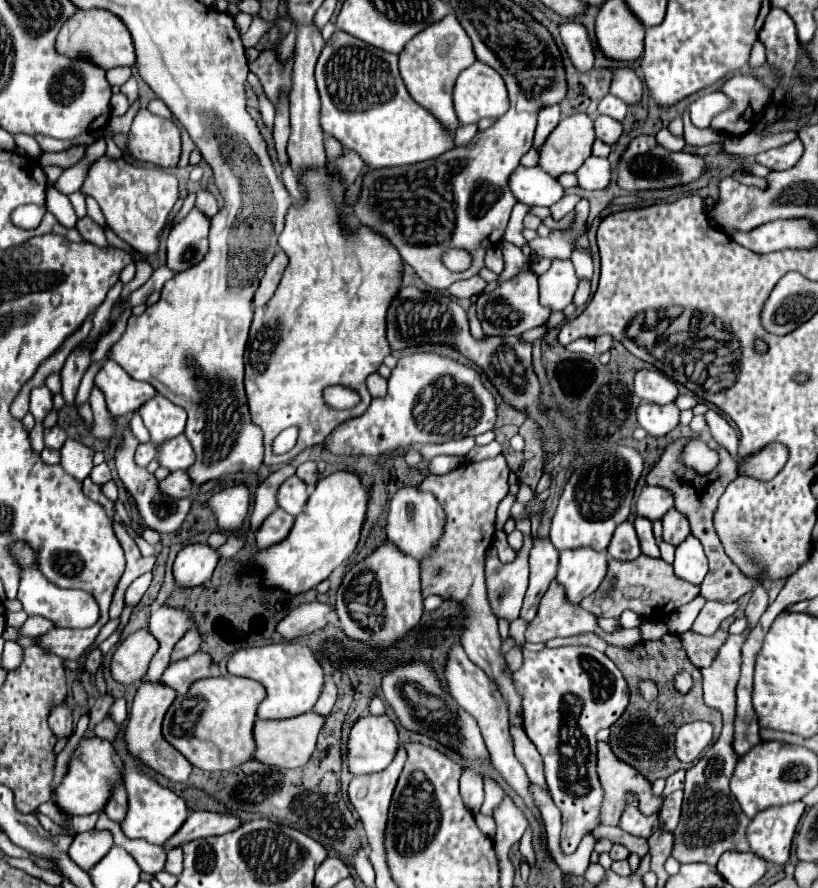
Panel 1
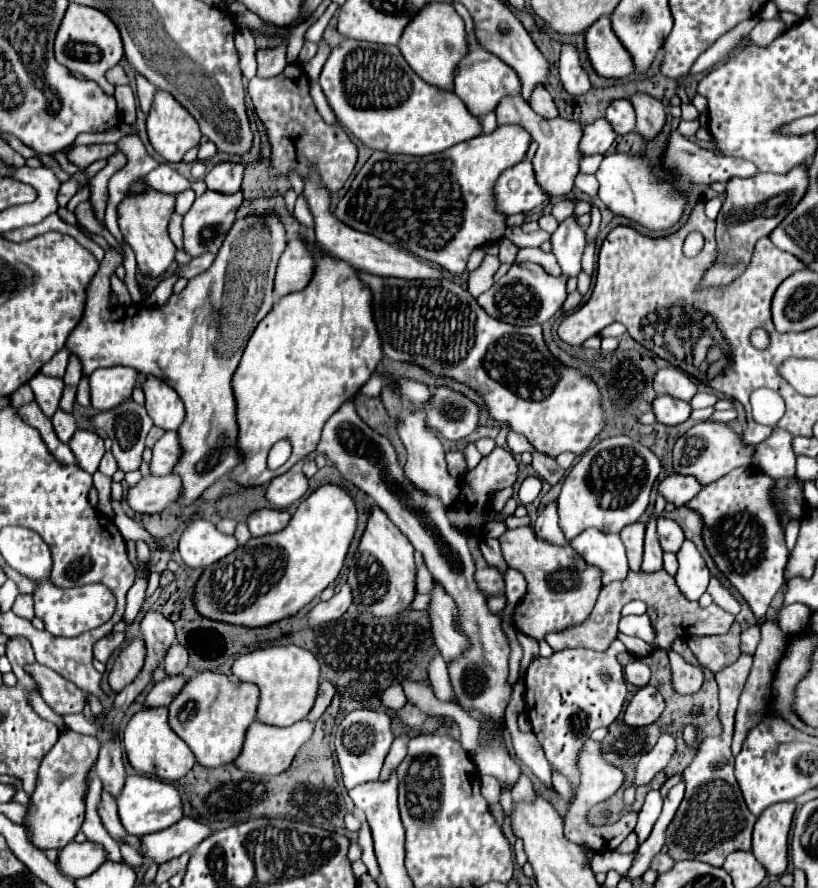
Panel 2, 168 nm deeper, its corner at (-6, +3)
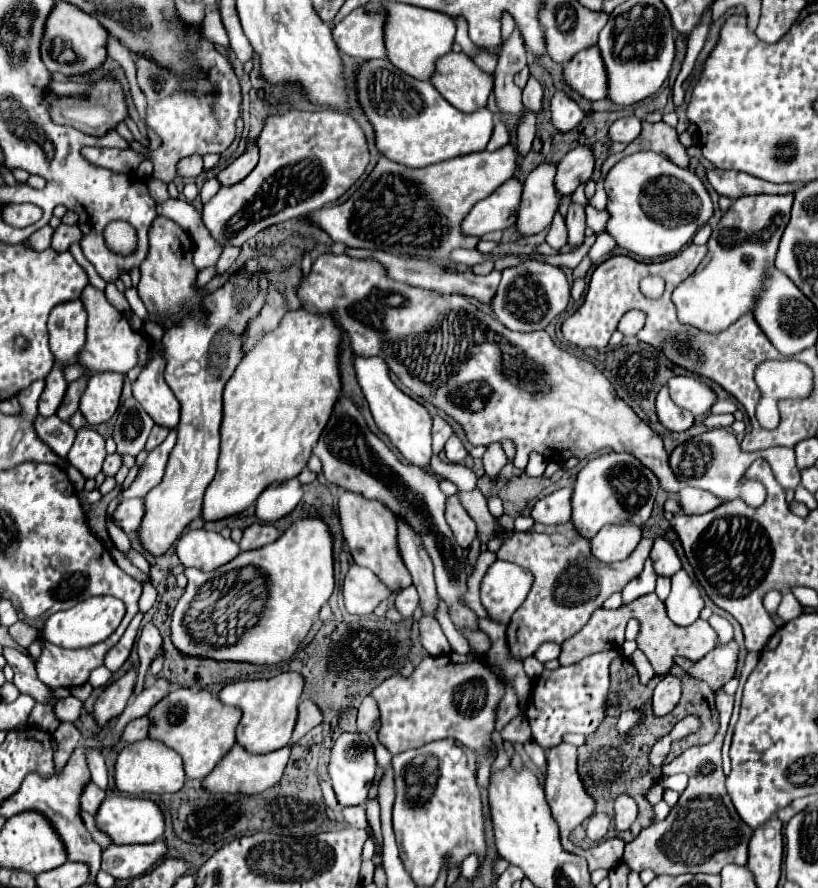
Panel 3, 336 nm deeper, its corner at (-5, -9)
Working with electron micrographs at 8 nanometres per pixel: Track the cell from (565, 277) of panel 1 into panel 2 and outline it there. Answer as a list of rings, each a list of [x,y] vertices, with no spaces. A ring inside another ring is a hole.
[[[576,214],[568,216],[552,234],[552,252],[566,276],[578,276],[580,258],[586,246],[586,232],[578,226]]]

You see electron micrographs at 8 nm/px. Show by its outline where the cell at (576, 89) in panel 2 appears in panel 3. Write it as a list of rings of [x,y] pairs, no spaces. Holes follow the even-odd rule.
[[[559,90],[555,92],[553,100],[551,100],[551,114],[553,114],[553,126],[559,130],[559,132],[567,132],[571,128],[575,128],[585,112],[579,108],[579,104],[567,96],[567,92]]]

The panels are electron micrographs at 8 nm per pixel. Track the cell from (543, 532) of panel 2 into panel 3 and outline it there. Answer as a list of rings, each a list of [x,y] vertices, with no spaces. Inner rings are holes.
[[[563,488],[547,498],[537,500],[537,504],[531,510],[531,518],[539,524],[551,524],[551,526],[569,522],[569,498],[571,488]]]

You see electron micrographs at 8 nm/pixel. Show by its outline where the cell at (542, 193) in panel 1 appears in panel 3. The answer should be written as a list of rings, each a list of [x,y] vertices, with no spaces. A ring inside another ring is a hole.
[[[519,176],[509,178],[491,196],[473,206],[473,210],[465,218],[465,224],[461,224],[465,234],[481,238],[489,232],[511,228],[517,222],[521,194],[523,182],[519,180]]]

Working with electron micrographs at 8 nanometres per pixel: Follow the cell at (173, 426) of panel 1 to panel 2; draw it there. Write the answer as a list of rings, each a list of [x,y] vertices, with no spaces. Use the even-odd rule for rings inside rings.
[[[150,374],[144,382],[144,396],[146,410],[154,424],[164,430],[178,430],[184,420],[184,404],[178,398],[176,390]]]

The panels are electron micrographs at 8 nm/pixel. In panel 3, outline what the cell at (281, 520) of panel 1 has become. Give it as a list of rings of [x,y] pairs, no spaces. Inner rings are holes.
[[[251,524],[243,530],[243,538],[239,546],[241,550],[255,550],[255,548],[271,544],[279,536],[281,536],[281,530],[271,524]]]

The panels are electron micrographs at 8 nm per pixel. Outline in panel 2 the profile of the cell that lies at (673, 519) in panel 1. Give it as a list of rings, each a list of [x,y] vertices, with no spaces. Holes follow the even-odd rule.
[[[658,518],[656,524],[658,524],[658,540],[660,540],[662,550],[676,554],[682,542],[686,540],[682,528],[674,520],[668,520],[668,518]]]

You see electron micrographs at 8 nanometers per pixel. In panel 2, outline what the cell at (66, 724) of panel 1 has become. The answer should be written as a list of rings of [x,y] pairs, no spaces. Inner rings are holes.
[[[38,662],[26,664],[24,670],[30,676],[34,676],[42,698],[54,708],[56,714],[74,714],[84,710],[86,694],[78,686],[74,686],[70,680],[62,678],[60,674],[54,674],[54,670]]]

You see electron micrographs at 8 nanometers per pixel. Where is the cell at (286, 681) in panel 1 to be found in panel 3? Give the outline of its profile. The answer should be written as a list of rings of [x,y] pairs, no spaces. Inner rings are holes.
[[[281,672],[273,678],[239,680],[227,684],[219,692],[219,700],[231,706],[239,706],[243,710],[241,724],[237,726],[237,742],[255,754],[265,754],[287,746],[291,742],[291,734],[297,724],[299,716],[297,708],[299,708],[299,698],[303,694],[303,686],[305,678],[299,672]]]

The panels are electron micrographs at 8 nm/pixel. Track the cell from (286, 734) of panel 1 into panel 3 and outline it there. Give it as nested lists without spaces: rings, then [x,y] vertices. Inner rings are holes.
[[[235,744],[233,750],[221,760],[221,764],[217,764],[217,768],[203,780],[203,786],[213,792],[257,794],[257,792],[263,792],[263,790],[275,786],[281,780],[289,758],[291,758],[291,746],[279,748],[279,750],[273,750],[267,754],[253,754],[253,752],[247,752],[243,746]]]

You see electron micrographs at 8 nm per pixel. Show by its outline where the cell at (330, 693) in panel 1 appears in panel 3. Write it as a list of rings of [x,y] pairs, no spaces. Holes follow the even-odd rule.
[[[303,700],[299,706],[299,720],[293,732],[293,742],[299,742],[309,730],[323,722],[323,712],[313,700]]]

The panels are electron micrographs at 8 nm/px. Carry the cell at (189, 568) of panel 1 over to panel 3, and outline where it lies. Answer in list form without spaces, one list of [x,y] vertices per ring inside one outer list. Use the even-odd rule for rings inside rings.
[[[189,530],[177,542],[177,556],[185,568],[211,572],[239,554],[239,544],[211,530]]]

